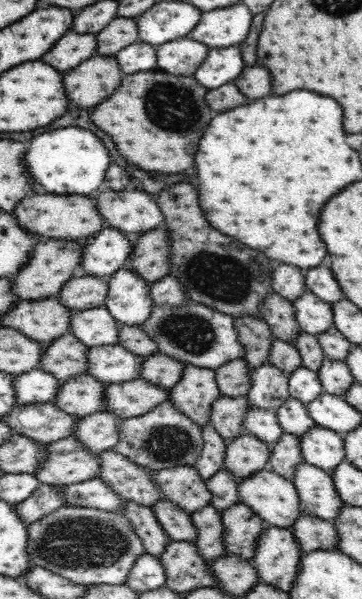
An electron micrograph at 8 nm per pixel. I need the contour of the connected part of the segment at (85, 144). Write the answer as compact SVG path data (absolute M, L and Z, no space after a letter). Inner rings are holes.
M69 126L33 138L27 146L24 164L27 164L27 171L34 183L33 190L36 192L89 197L105 182L112 162L109 150L93 132Z

